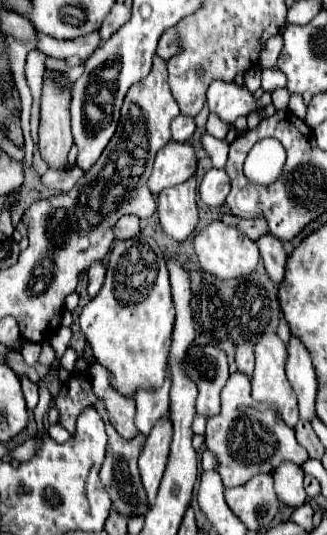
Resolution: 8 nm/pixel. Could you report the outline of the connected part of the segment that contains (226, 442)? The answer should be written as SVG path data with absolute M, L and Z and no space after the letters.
M242 373L230 375L222 389L222 411L210 417L206 425L206 449L216 455L216 471L226 487L244 485L258 473L272 473L282 461L294 461L296 465L308 461L308 453L298 445L294 429L288 427L274 409L252 401L250 379Z

